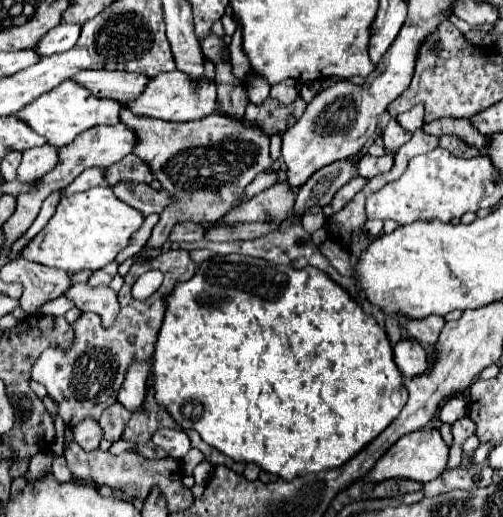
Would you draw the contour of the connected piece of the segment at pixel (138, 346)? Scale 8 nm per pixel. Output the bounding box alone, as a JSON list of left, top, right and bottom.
[32,249,196,427]

